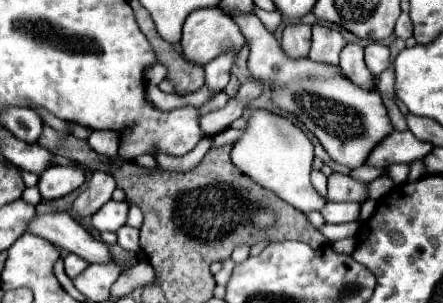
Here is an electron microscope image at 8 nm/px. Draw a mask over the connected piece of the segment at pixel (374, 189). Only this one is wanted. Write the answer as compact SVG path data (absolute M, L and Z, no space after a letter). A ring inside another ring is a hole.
M380 176L374 182L368 184L368 198L380 200L384 194L388 194L394 188L394 182L388 176Z

